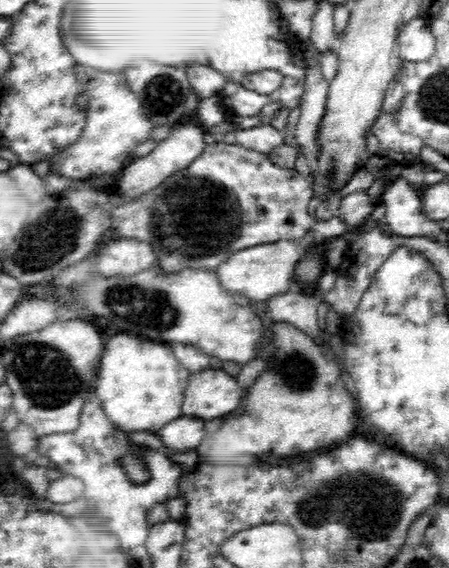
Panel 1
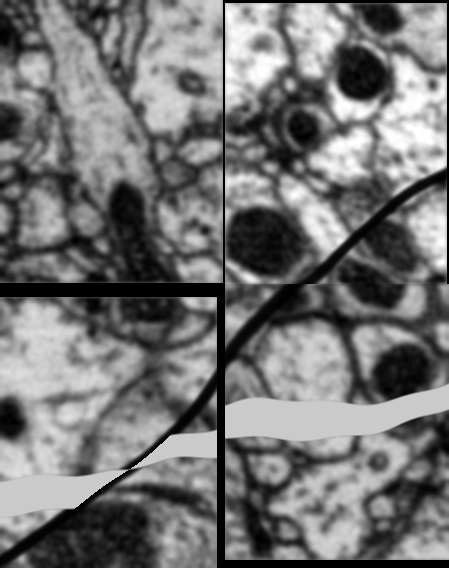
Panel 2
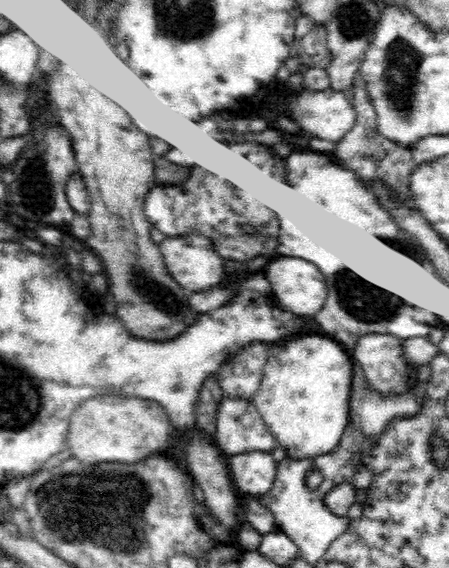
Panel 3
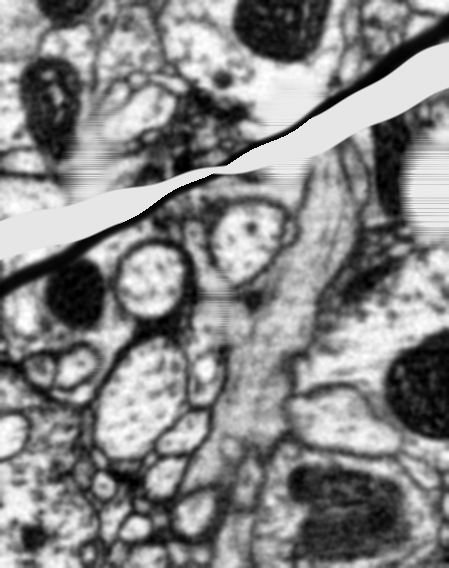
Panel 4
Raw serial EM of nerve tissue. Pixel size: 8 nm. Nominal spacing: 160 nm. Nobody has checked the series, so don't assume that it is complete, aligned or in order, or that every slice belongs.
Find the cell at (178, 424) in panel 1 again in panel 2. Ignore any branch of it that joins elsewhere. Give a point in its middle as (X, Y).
(267, 471)

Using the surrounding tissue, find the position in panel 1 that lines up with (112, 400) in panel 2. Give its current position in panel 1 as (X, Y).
(340, 370)

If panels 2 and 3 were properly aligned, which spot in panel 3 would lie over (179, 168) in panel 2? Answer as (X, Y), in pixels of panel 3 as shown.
(165, 161)

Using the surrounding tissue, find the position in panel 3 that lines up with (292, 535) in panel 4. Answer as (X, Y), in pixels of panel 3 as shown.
(149, 538)

